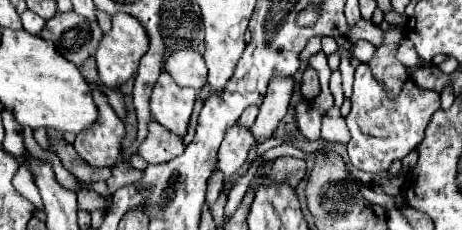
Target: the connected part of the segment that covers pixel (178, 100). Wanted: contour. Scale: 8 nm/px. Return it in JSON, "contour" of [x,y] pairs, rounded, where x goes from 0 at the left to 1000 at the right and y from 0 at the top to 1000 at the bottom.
{"contour":[[[351,309],[325,430],[329,509],[364,570],[381,578],[385,596],[398,596],[416,509],[420,422],[424,422],[420,387],[381,370],[368,317]]]}

